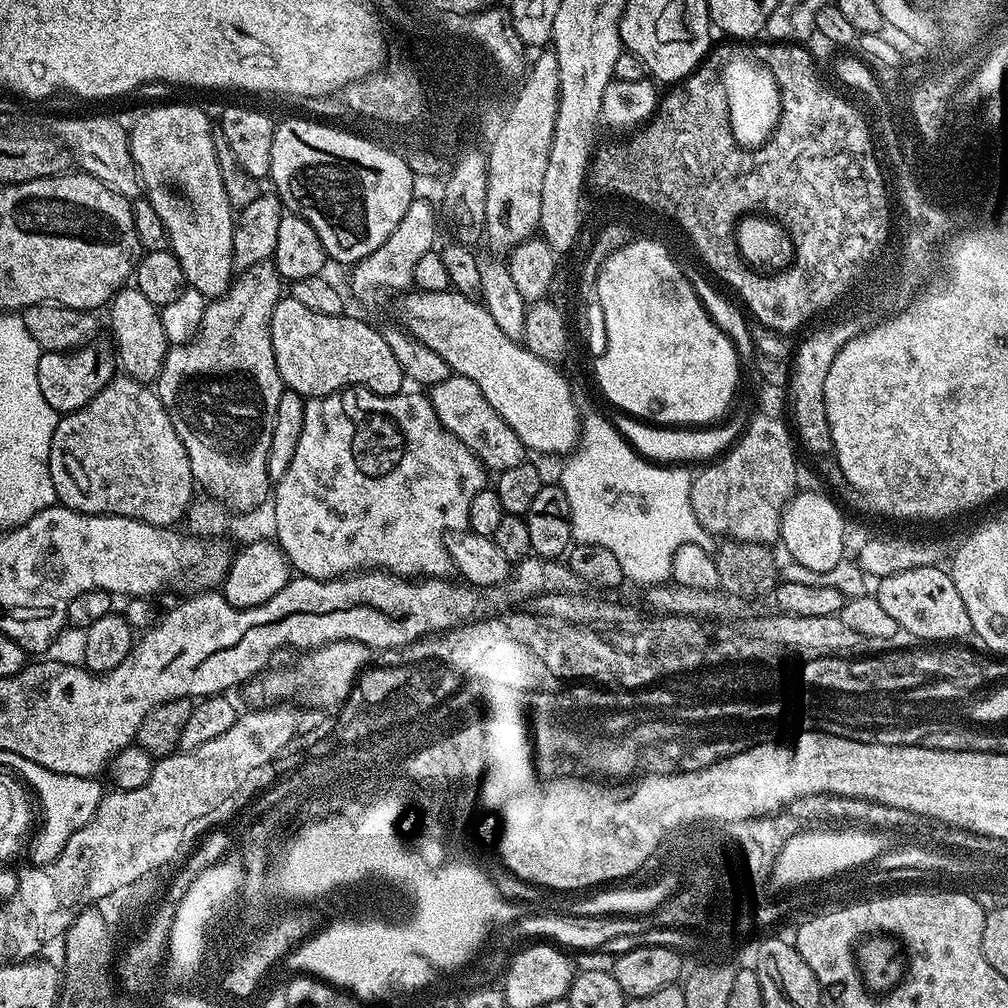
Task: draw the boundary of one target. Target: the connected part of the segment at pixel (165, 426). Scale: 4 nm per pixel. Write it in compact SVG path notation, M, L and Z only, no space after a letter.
M123 374L113 378L97 396L90 398L90 402L86 402L86 406L82 406L73 412L65 412L57 419L56 429L50 442L48 469L50 470L50 478L54 482L57 501L63 507L73 508L76 512L88 512L92 516L129 516L132 520L156 524L159 528L175 525L177 523L175 520L183 518L184 511L187 510L188 503L192 500L192 488L194 489L190 458L186 454L186 446L182 446L182 442L162 406L162 402L149 385L139 384L137 380L132 380L129 376Z

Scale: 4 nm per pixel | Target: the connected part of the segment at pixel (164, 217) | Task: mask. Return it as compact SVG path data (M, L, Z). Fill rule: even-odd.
M160 104L157 108L152 108L149 112L144 112L137 118L133 124L130 124L128 134L128 145L130 146L130 154L132 160L136 163L136 174L140 177L143 195L146 197L146 203L154 210L154 214L158 214L158 218L162 222L162 226L168 235L168 248L173 252L182 266L182 274L186 281L187 287L198 290L205 298L215 298L224 295L228 291L234 279L234 265L232 262L232 252L236 247L232 241L232 225L234 223L234 209L228 201L228 191L222 182L222 174L220 173L220 163L216 157L217 141L212 141L212 132L214 136L214 124L208 121L208 116L200 108L195 108L192 104Z

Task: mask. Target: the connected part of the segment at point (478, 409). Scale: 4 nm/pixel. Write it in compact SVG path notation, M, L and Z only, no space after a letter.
M450 375L442 382L431 385L427 398L434 406L434 414L438 414L438 422L442 422L442 426L450 430L454 438L465 444L484 463L485 469L492 471L493 468L493 473L499 474L510 470L510 466L525 463L524 443L518 434L514 434L514 430L510 430L510 426L506 426L502 414L498 414L498 410L486 402L482 390L478 390L470 378Z

